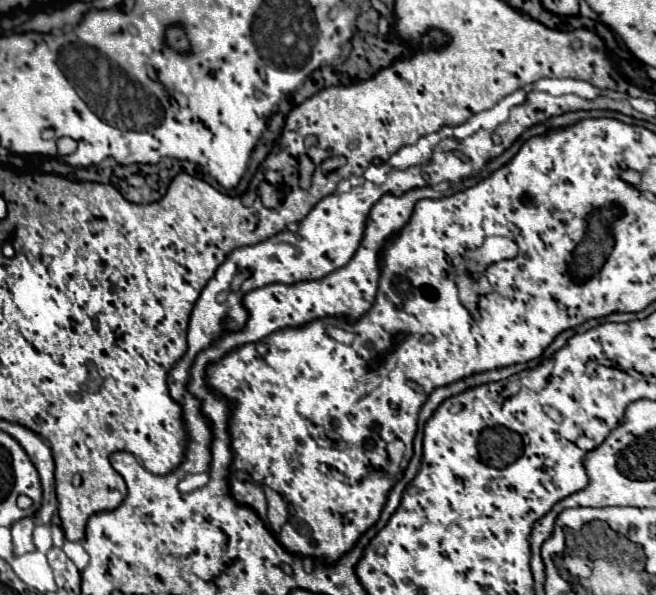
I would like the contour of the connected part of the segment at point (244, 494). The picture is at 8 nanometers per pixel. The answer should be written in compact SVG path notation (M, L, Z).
M245 481L243 485L231 485L231 493L237 499L237 503L249 505L251 509L255 509L261 519L267 517L267 501L265 501L265 493L261 487Z

